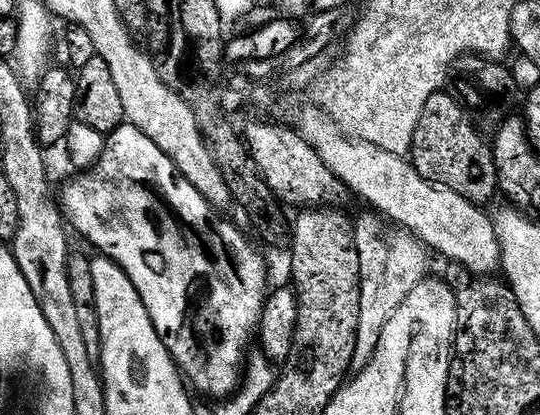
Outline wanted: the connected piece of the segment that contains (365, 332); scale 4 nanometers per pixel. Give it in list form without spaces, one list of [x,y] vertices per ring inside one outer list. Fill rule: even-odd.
[[[373,211],[363,213],[355,219],[355,240],[358,256],[361,257],[361,321],[358,329],[358,345],[355,346],[354,366],[368,366],[379,347],[383,329],[395,315],[397,309],[413,290],[424,282],[431,271],[432,252],[419,237],[415,243],[391,243],[395,235],[407,235],[410,230],[389,224],[380,214]]]

